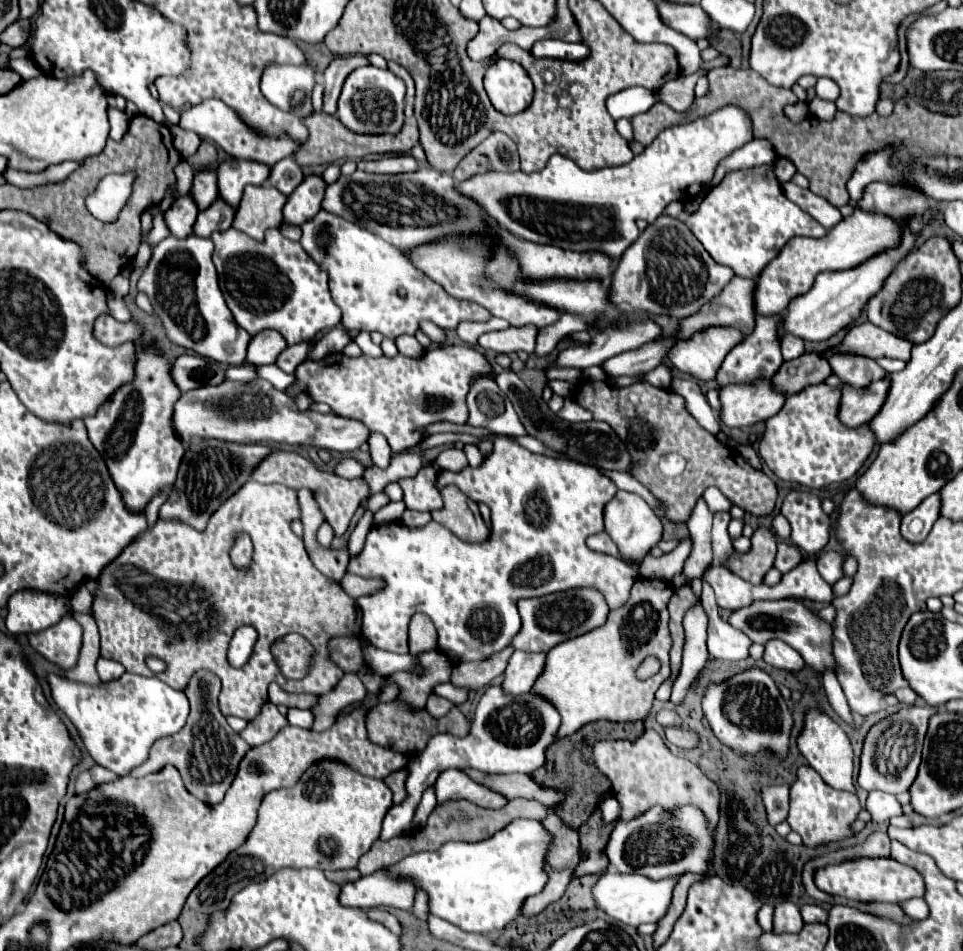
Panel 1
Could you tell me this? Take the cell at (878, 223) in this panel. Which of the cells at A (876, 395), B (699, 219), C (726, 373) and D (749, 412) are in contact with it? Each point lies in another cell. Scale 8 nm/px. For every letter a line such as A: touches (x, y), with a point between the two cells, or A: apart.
A: apart
B: touches (787, 242)
C: touches (766, 315)
D: apart

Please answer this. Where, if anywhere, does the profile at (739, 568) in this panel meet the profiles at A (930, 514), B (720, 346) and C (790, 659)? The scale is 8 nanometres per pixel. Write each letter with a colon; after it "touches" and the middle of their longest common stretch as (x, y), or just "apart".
A: apart
B: apart
C: apart

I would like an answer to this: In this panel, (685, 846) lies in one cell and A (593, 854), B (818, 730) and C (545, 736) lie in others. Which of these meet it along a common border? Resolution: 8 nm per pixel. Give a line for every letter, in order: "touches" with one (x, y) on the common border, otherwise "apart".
A: touches (606, 845)
B: apart
C: apart

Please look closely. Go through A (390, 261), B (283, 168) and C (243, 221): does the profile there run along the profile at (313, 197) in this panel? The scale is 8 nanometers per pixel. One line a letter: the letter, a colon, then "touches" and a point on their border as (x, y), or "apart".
A: touches (311, 218)
B: touches (296, 187)
C: touches (282, 208)

